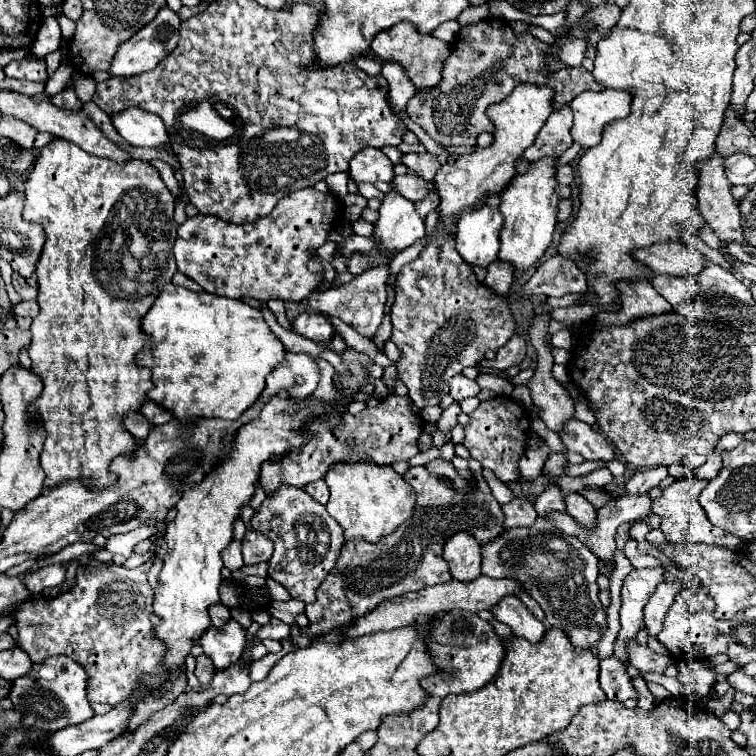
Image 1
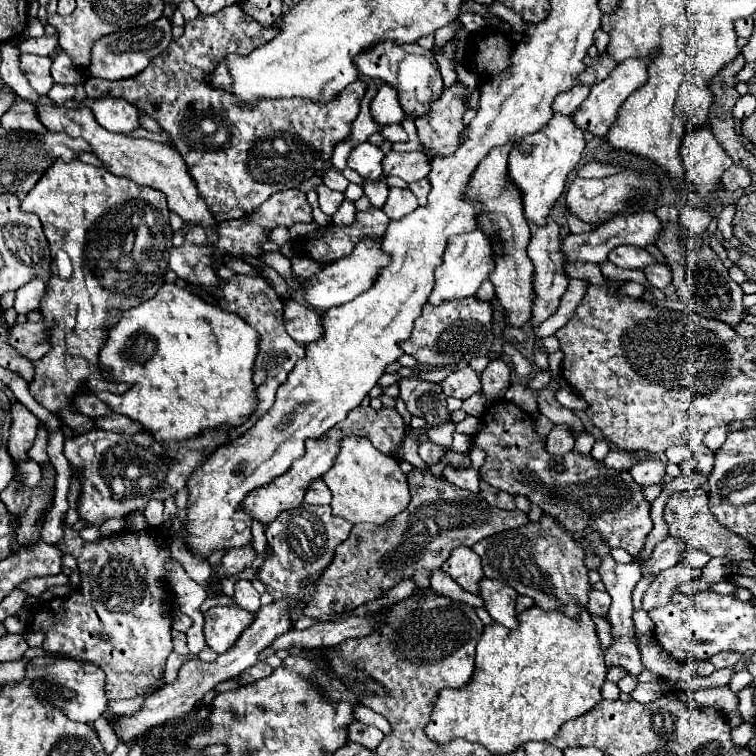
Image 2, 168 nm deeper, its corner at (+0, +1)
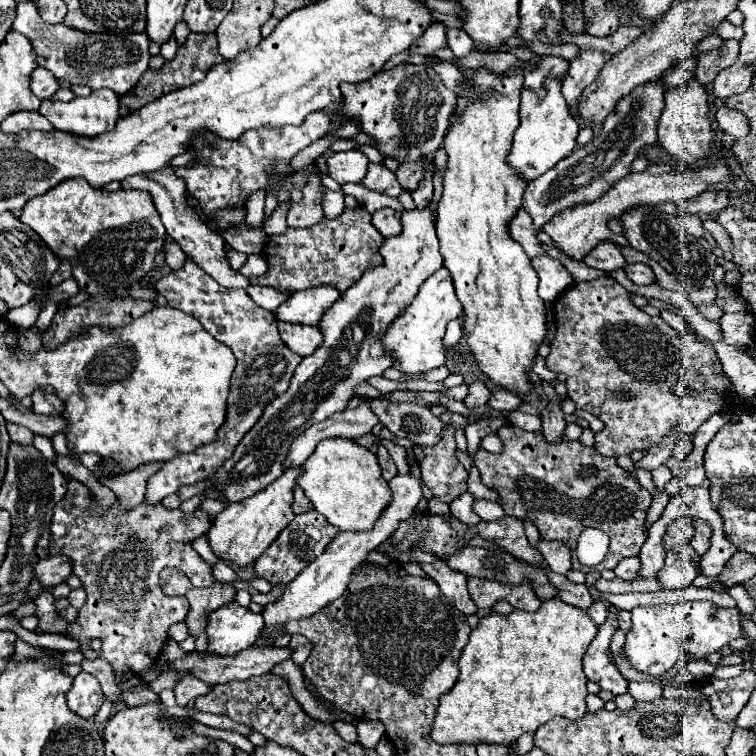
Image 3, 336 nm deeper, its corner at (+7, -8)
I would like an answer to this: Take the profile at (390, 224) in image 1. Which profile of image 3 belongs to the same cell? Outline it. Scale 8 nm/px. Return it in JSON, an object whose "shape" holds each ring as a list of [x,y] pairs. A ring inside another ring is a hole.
{"shape":[[[320,284],[316,288],[306,288],[304,292],[294,292],[284,304],[280,304],[274,316],[286,322],[316,326],[324,310],[338,296],[340,296],[340,290],[332,288],[332,284]]]}

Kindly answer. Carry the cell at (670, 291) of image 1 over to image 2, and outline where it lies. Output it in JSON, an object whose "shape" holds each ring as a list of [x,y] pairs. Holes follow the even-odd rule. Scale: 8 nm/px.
{"shape":[[[651,263],[647,267],[643,267],[643,273],[647,277],[647,281],[657,287],[657,289],[663,289],[671,283],[671,271],[667,265],[661,265],[661,263]]]}

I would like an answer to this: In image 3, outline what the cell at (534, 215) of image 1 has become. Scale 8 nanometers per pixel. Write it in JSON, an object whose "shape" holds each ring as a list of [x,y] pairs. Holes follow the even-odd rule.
{"shape":[[[546,80],[548,94],[544,100],[538,100],[532,90],[522,90],[520,94],[520,126],[514,134],[514,144],[508,154],[508,164],[522,176],[522,180],[532,182],[544,172],[552,170],[562,158],[570,156],[570,152],[576,148],[576,136],[578,136],[578,122],[572,110],[568,110],[564,96],[560,94],[560,80]]]}

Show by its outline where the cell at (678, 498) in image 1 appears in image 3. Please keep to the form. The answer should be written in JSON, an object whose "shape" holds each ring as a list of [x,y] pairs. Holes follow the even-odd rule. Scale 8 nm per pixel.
{"shape":[[[694,520],[694,538],[692,538],[692,546],[694,546],[696,554],[704,556],[704,552],[708,552],[710,536],[712,536],[710,526],[708,526],[704,520]]]}

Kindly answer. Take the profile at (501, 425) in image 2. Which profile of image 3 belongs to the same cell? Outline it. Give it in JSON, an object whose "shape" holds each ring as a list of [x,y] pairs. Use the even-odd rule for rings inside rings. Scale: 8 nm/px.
{"shape":[[[502,426],[496,432],[496,436],[504,442],[504,450],[500,454],[492,454],[480,448],[478,454],[474,456],[474,464],[482,474],[482,482],[500,496],[502,508],[508,516],[514,516],[520,520],[526,520],[526,518],[532,520],[540,532],[540,538],[558,540],[564,546],[568,546],[570,552],[574,552],[576,540],[582,530],[590,526],[604,530],[610,536],[610,548],[602,564],[590,568],[580,564],[578,558],[572,556],[572,570],[580,570],[584,574],[602,572],[606,568],[614,570],[620,560],[628,556],[638,556],[642,544],[648,538],[648,530],[644,522],[646,522],[646,512],[652,504],[652,494],[646,488],[642,488],[630,472],[620,468],[616,464],[616,458],[606,458],[600,452],[596,452],[596,448],[584,446],[582,442],[564,440],[562,444],[554,446],[554,444],[548,444],[540,432],[524,432],[514,426]]]}

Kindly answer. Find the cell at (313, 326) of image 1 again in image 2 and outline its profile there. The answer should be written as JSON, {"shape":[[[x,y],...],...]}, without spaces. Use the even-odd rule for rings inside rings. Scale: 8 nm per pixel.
{"shape":[[[295,299],[283,301],[283,321],[285,331],[301,345],[313,343],[315,339],[323,337],[321,313],[297,303]]]}

